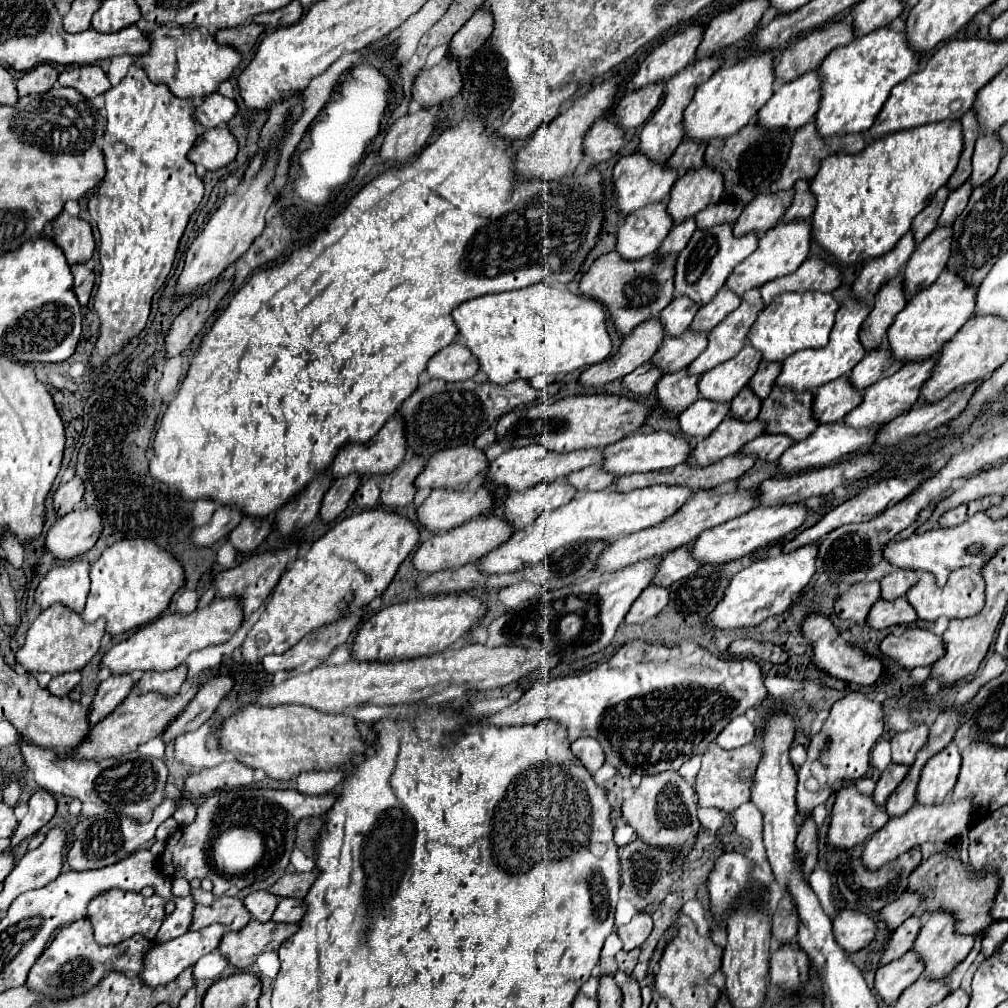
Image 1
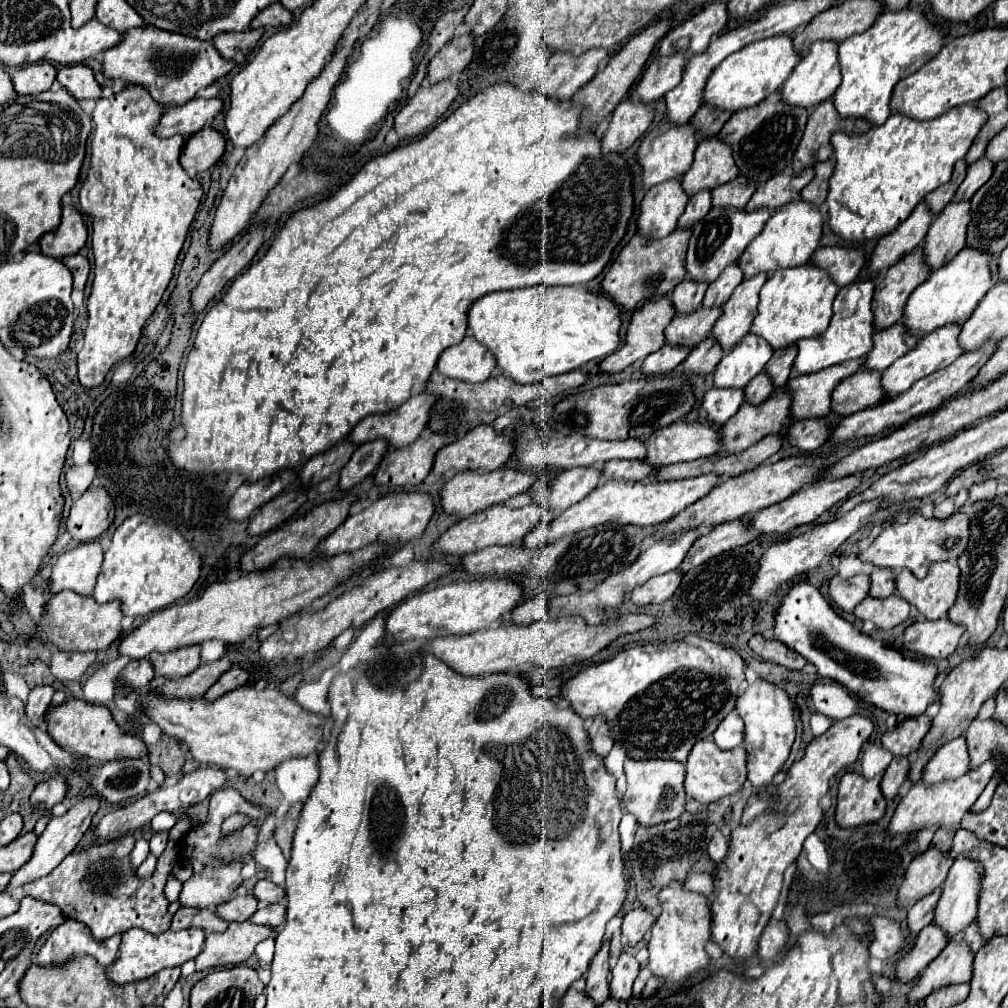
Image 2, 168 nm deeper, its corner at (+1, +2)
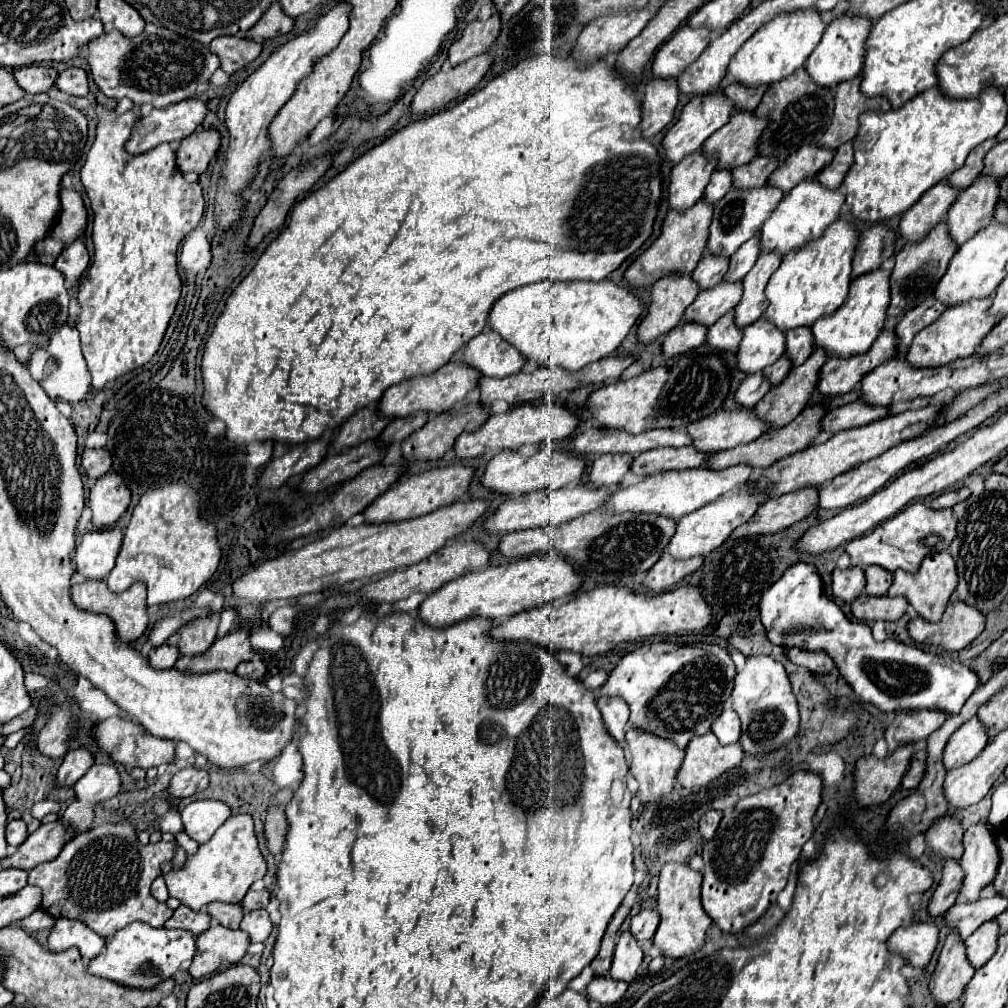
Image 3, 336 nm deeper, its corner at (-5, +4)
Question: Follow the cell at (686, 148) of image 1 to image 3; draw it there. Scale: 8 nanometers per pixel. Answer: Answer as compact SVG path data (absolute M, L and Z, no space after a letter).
M726 86L724 94L726 98L732 100L734 108L736 110L744 110L744 112L752 112L758 104L760 104L760 98L766 90L752 90L752 94L748 94L748 90L740 90L740 86Z

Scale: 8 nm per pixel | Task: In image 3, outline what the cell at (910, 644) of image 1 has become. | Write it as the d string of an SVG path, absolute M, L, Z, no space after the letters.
M962 602L950 604L944 618L936 624L924 618L914 618L908 624L908 634L914 642L928 646L942 646L946 652L958 652L966 648L984 630L984 614Z

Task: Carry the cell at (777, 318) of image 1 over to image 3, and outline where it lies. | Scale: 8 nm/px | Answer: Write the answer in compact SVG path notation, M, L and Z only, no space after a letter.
M836 220L812 250L800 250L800 254L788 254L788 258L782 258L780 268L772 274L766 286L766 298L770 302L766 318L782 332L788 332L800 326L812 326L818 318L836 312L848 296L850 262L856 242L858 232L848 222Z

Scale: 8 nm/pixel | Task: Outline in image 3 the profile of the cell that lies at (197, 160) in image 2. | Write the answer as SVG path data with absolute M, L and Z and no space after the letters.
M196 130L188 138L180 142L176 150L176 164L182 172L206 172L208 164L216 158L220 148L220 132L218 130Z

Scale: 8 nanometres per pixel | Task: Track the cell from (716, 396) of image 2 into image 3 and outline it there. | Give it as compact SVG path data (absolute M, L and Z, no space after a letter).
M752 374L752 378L744 378L734 394L734 400L738 406L746 408L746 410L752 410L756 406L756 402L770 390L770 382L764 380L762 374Z

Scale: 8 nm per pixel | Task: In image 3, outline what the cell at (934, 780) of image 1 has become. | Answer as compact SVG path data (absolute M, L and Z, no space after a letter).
M978 718L968 720L950 736L944 750L944 758L942 758L944 768L952 770L972 762L984 750L986 744L988 744L988 736L982 724L978 722Z

